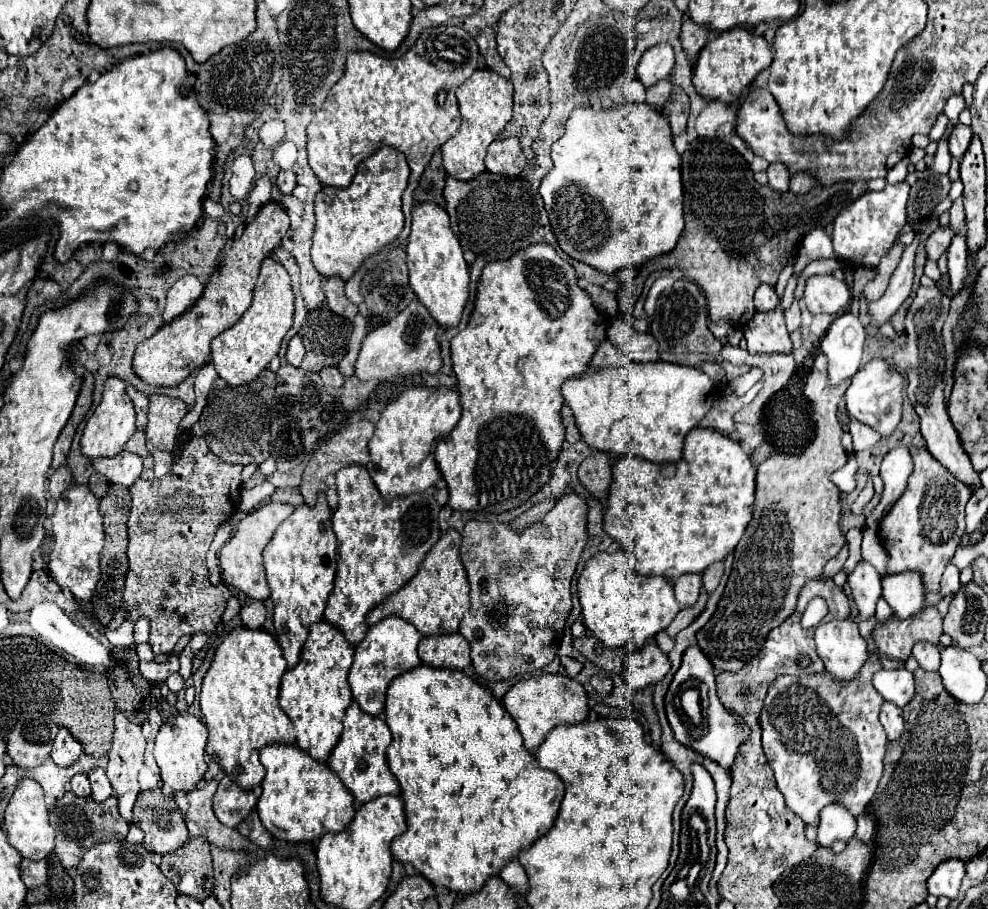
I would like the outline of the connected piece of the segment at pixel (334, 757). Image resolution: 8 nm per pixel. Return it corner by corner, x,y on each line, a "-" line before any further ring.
354,701
344,715
344,731
332,749
328,757
328,767
338,773
342,783
350,789
354,799
358,803
372,801
380,795
400,795
400,785
396,777
390,773
388,761
386,761
386,749
392,741
392,733
382,717
368,715
360,709
360,705

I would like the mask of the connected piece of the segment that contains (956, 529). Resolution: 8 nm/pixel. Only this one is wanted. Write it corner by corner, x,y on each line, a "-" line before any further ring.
910,447
914,469
902,497
880,521
880,541
890,553
888,575
900,571
922,571
928,591
940,591
944,567
960,547
964,525
964,505
972,495
972,485
958,481
928,449

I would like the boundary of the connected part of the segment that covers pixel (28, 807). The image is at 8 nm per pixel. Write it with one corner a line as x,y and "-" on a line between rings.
20,779
14,795
8,803
8,809
4,813
4,823
2,829
8,835
8,841
14,849
20,851
22,857
28,859
44,859
50,855
50,851
54,849
54,829
48,821
48,809
44,803
44,795
42,795
42,787
32,781
32,779

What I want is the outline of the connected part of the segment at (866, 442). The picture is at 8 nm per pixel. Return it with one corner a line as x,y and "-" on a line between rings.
850,419
848,431
852,433
854,451
856,451
856,453
858,453
858,451
864,451
864,449
868,449
868,447
872,447
872,445
880,439
880,435
878,435
872,427
868,427
868,425
864,425
864,423
856,421
856,419

